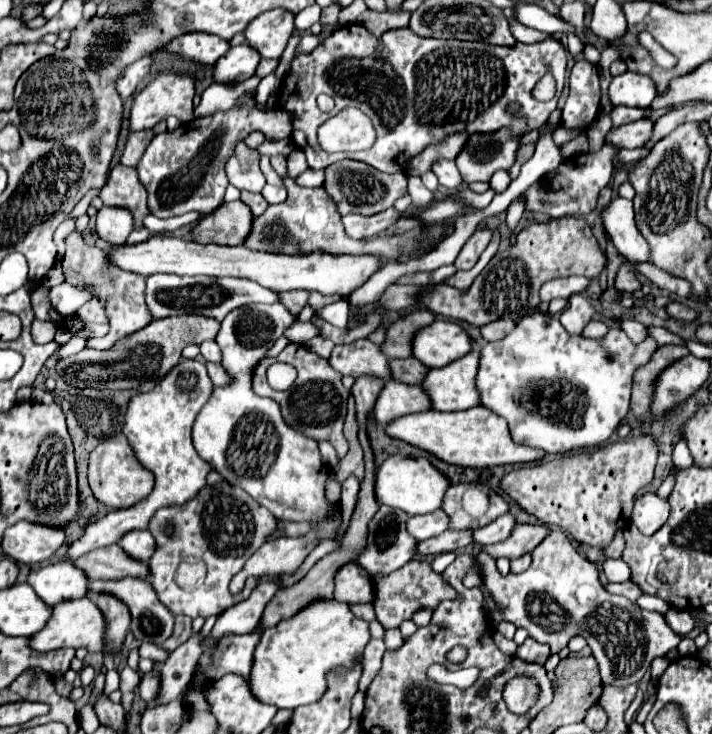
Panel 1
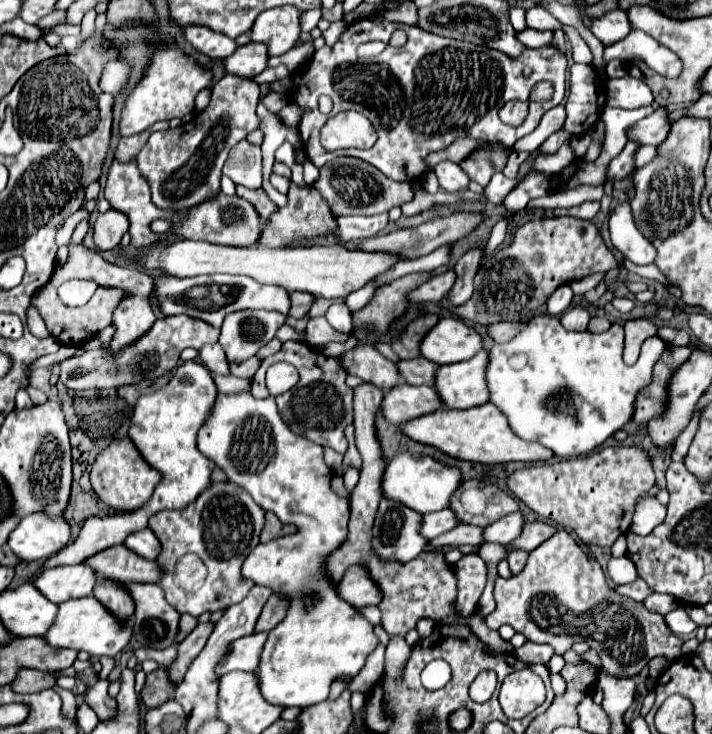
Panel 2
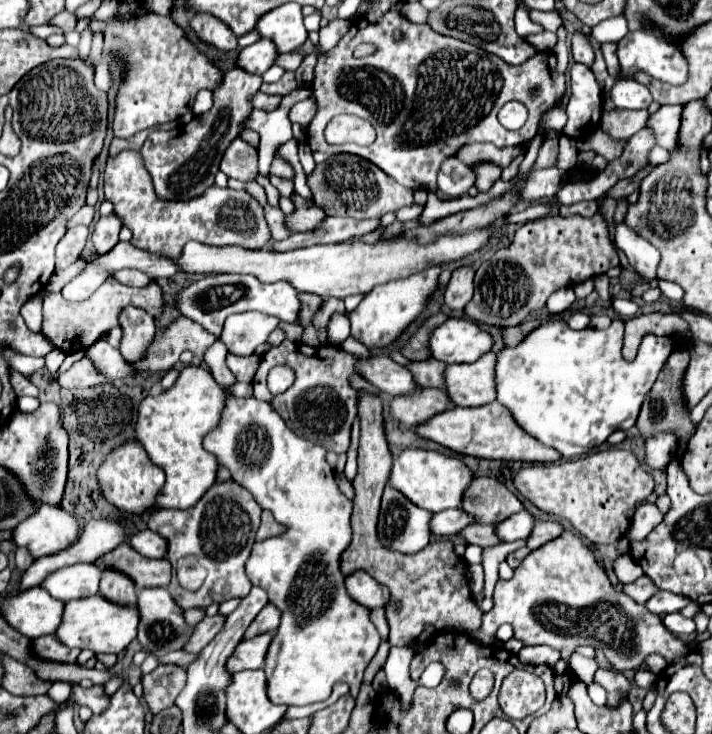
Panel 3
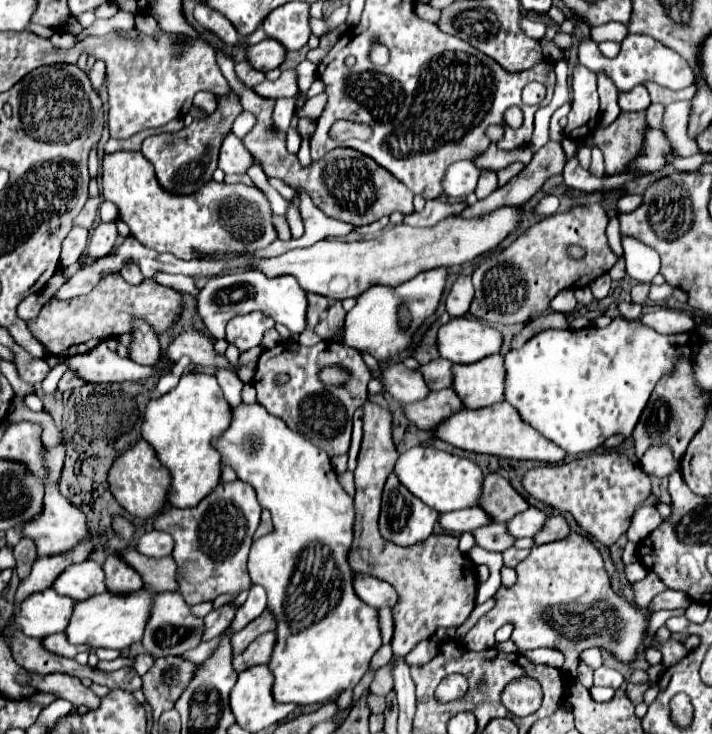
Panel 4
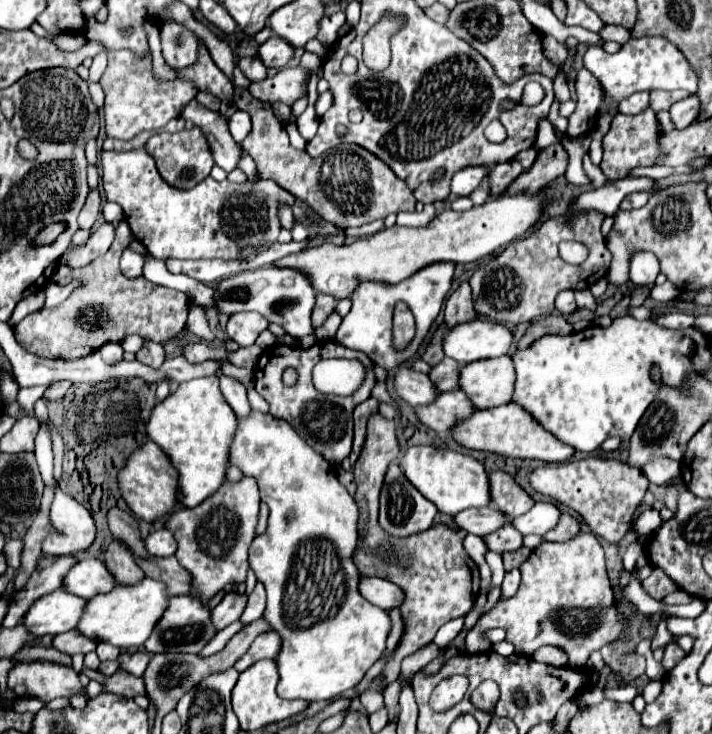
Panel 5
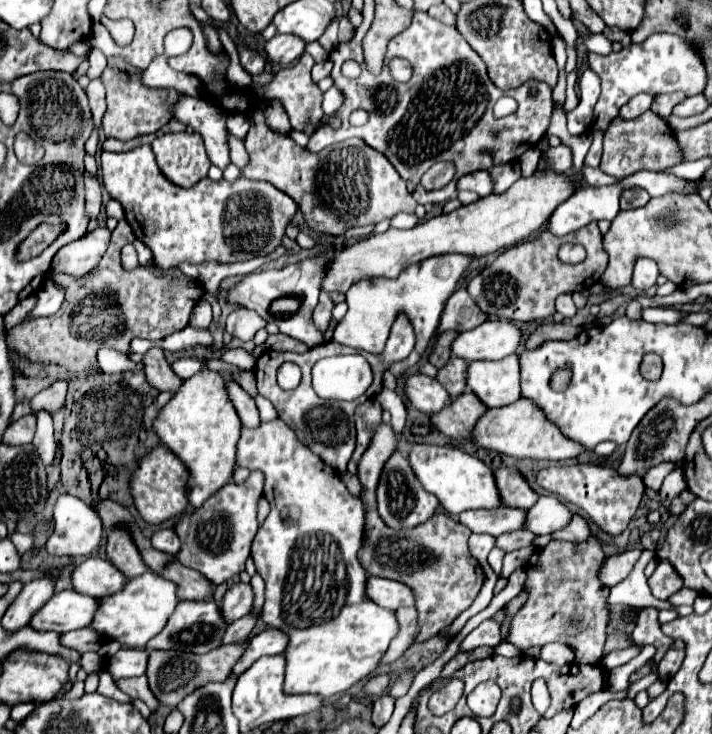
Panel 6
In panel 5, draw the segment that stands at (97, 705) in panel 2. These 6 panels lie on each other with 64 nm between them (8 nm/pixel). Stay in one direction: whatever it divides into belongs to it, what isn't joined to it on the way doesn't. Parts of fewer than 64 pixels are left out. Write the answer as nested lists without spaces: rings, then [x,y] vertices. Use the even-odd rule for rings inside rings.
[[[16,662],[14,668],[12,668],[10,674],[8,674],[8,686],[10,686],[18,696],[36,696],[36,698],[40,698],[40,700],[44,700],[44,702],[50,702],[50,700],[54,700],[54,698],[70,698],[72,694],[80,694],[80,692],[88,698],[84,686],[82,686],[80,680],[78,680],[78,674],[76,674],[72,668],[62,668],[60,664],[18,664],[18,662]]]

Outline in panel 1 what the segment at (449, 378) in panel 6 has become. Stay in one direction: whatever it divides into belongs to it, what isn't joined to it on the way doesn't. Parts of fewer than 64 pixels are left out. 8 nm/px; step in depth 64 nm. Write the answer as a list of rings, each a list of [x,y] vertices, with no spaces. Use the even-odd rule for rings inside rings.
[[[414,358],[388,360],[388,366],[390,366],[390,378],[404,384],[422,384],[422,380],[428,374],[428,368],[418,364],[418,360]]]

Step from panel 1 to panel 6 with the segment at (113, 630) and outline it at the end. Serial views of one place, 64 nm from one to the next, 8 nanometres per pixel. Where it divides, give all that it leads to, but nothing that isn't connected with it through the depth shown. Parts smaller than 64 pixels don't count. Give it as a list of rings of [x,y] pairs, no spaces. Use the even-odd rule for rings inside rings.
[[[112,528],[110,530],[108,544],[106,544],[106,556],[128,580],[146,572],[146,564],[142,562],[140,552],[134,546],[126,528]]]

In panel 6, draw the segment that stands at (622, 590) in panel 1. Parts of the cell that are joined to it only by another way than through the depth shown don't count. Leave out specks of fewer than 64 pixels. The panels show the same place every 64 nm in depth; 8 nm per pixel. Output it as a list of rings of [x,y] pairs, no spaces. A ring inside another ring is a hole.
[[[660,562],[654,574],[648,578],[648,586],[656,598],[668,600],[674,592],[682,588],[682,578],[674,572],[674,568],[670,568],[670,564]]]

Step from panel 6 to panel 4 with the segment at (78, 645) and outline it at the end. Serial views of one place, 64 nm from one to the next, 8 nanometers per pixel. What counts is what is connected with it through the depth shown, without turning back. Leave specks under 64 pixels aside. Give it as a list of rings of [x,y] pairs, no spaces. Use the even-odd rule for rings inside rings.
[[[66,634],[46,636],[46,638],[42,640],[42,646],[44,646],[48,652],[58,654],[58,656],[66,656],[66,658],[74,658],[78,652],[88,650],[86,646],[72,646],[72,644],[66,640]]]

